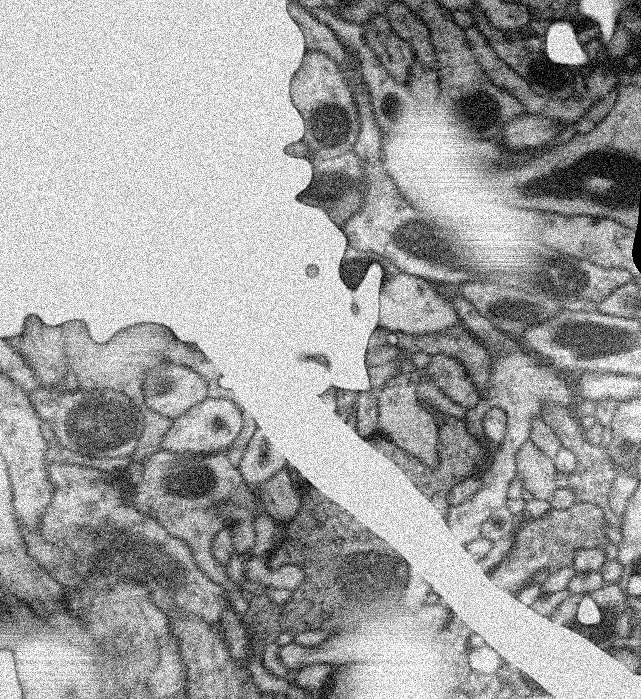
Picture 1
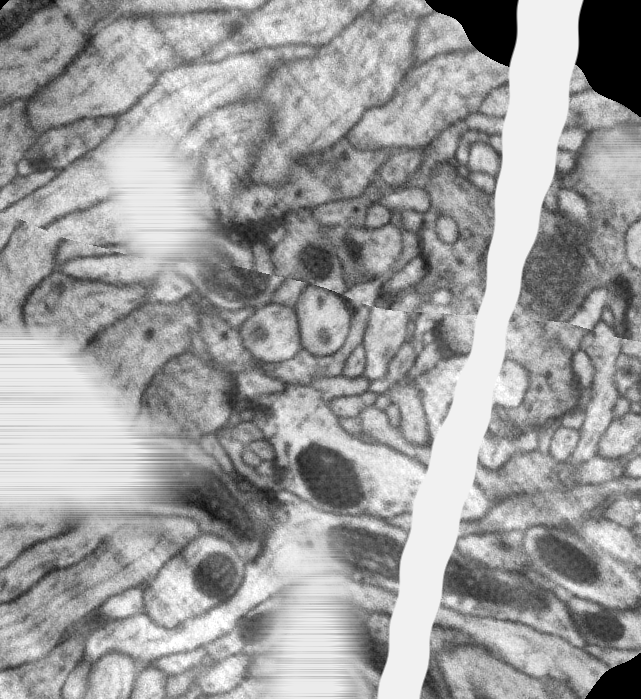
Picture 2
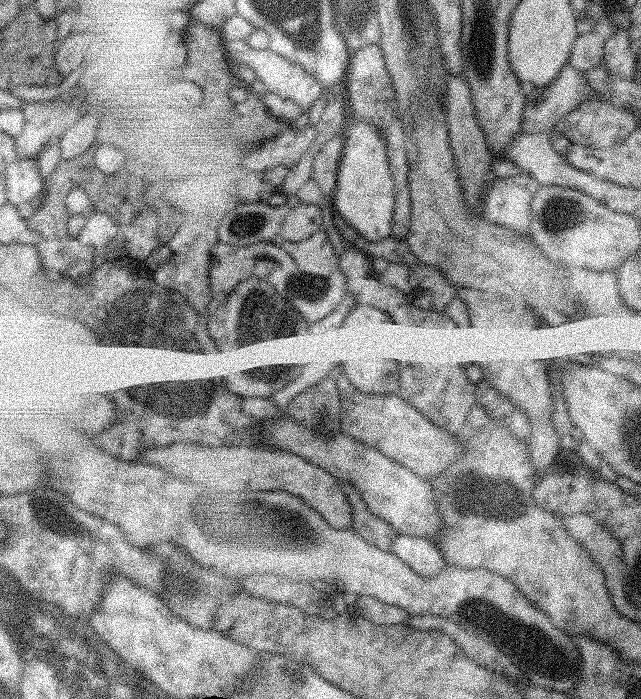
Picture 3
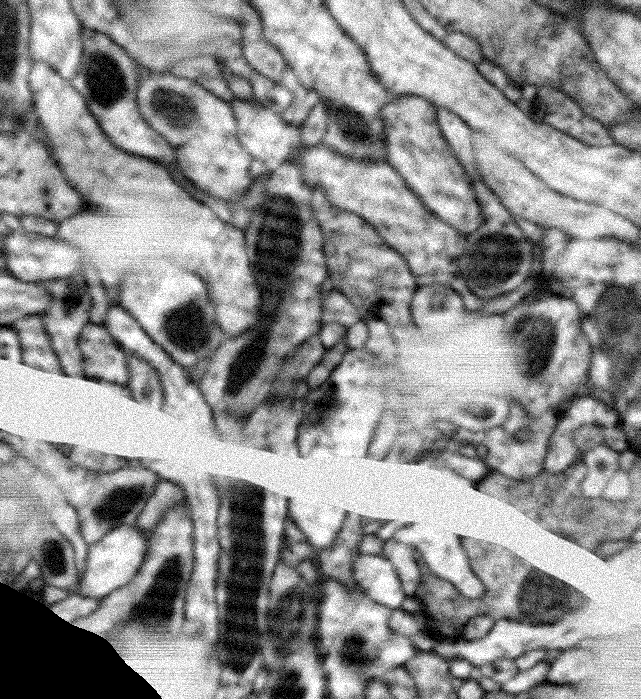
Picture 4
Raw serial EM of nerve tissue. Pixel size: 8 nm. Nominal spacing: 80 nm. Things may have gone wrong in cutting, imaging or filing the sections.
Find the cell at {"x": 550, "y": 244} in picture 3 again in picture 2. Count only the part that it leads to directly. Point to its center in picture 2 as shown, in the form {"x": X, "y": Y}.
{"x": 208, "y": 570}

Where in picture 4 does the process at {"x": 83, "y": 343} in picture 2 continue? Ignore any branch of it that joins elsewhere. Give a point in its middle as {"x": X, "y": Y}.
{"x": 417, "y": 148}

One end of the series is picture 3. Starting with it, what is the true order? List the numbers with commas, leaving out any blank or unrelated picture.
3, 4, 1, 2

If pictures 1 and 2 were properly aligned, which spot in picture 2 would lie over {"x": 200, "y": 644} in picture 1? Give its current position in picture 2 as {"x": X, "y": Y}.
{"x": 403, "y": 115}

